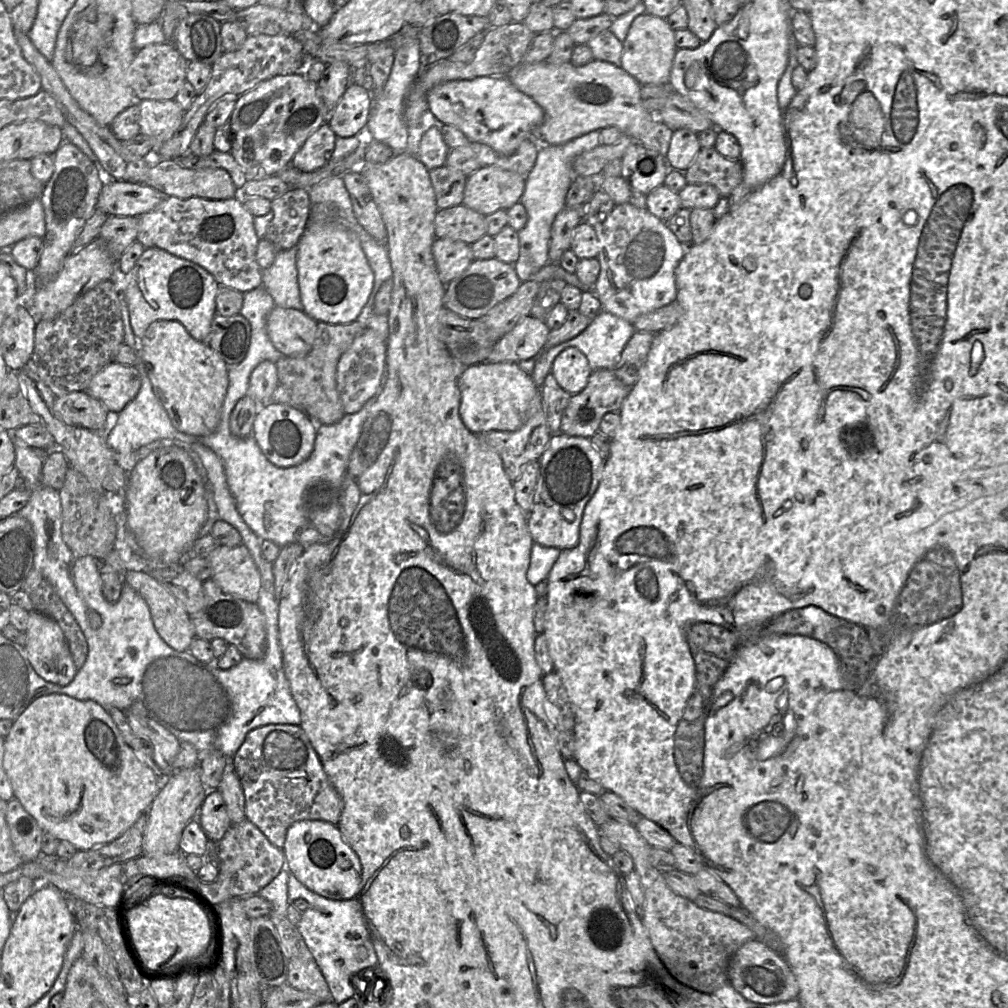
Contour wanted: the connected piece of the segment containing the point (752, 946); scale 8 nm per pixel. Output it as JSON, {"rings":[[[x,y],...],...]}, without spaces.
{"rings":[[[757,939],[747,941],[734,953],[728,967],[728,982],[745,999],[756,1003],[795,1000],[799,995],[798,983],[786,961]]]}

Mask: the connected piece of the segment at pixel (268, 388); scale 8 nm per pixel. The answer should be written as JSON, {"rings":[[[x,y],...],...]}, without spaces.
{"rings":[[[271,361],[261,362],[251,373],[247,396],[260,407],[270,402],[271,396],[279,386],[276,364]]]}

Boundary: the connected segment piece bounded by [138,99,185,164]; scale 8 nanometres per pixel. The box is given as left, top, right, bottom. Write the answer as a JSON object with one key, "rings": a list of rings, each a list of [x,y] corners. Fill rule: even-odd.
{"rings":[[[140,100],[140,133],[157,139],[156,146],[144,159],[154,164],[160,160],[157,150],[169,140],[180,127],[185,111],[171,100]]]}

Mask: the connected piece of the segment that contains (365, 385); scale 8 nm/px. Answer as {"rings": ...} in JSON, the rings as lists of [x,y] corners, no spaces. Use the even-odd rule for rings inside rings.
{"rings":[[[366,328],[355,339],[349,348],[342,354],[336,371],[336,386],[339,398],[342,402],[346,414],[358,412],[366,403],[372,402],[382,387],[386,372],[386,342],[381,339],[379,334]]]}

